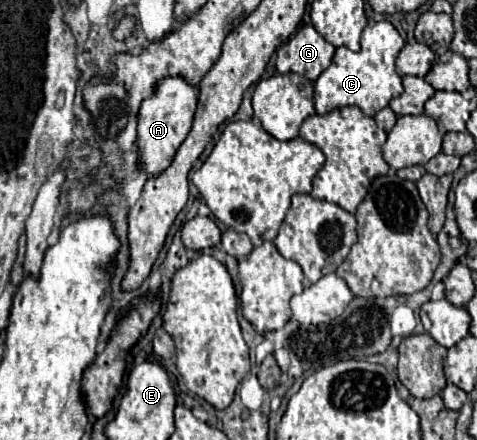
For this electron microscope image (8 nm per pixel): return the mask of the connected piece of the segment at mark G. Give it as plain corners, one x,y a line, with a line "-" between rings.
304,25
288,41
278,47
278,73
298,73
316,81
318,75
332,63
334,45
330,45
312,25

